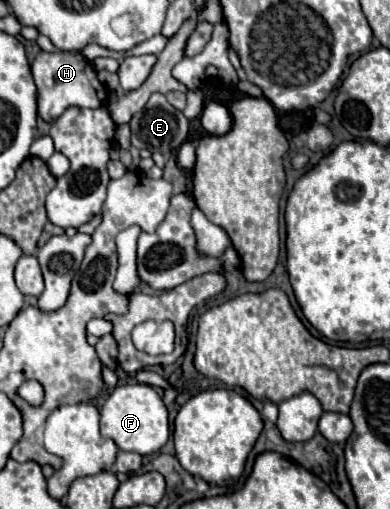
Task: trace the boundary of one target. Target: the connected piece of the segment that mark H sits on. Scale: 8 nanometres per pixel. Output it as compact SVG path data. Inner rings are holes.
M39 52L31 64L33 78L39 90L39 116L45 122L55 122L67 108L101 108L107 102L107 90L99 82L97 72L89 60L83 60L79 52Z

